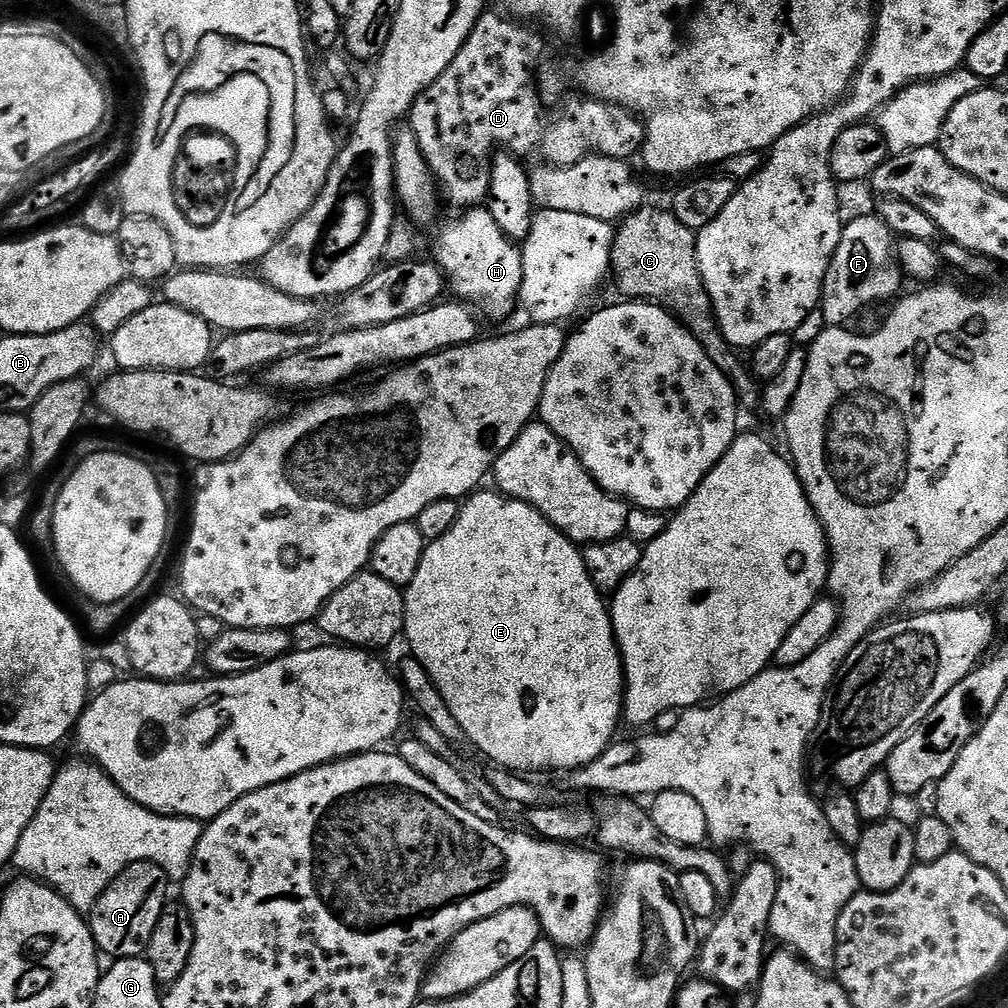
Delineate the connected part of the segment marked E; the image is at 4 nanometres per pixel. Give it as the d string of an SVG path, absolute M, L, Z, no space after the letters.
M477 490L467 497L460 504L460 513L458 518L450 526L450 530L446 530L446 534L442 534L442 538L431 541L425 547L422 554L422 562L418 562L418 574L414 574L414 578L408 583L408 587L403 589L404 594L404 630L403 639L408 639L408 644L412 647L411 655L416 658L417 662L425 668L426 674L436 687L437 694L440 695L446 706L449 707L450 713L457 720L459 726L464 731L464 739L468 744L472 743L482 755L488 760L493 760L493 765L501 768L507 768L517 774L536 774L539 768L564 768L563 770L579 770L586 764L593 764L598 757L607 749L609 744L613 743L616 732L616 723L621 723L622 709L624 707L624 661L620 658L620 648L616 645L616 637L612 630L612 613L609 605L606 603L605 597L594 586L594 582L590 578L590 574L586 574L586 566L584 565L583 551L572 541L564 537L552 523L538 510L531 508L526 502L521 500L511 500L509 496L505 496L499 490L491 490L492 492L484 492L485 490Z

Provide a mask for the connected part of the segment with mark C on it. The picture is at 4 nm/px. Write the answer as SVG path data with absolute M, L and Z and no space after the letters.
M641 206L623 217L613 233L611 262L612 278L625 299L645 300L659 304L673 313L692 337L699 342L718 370L726 374L735 388L737 403L756 410L762 395L759 383L747 365L737 357L735 349L726 342L717 325L713 304L697 264L696 235L693 229L678 222L670 210Z

